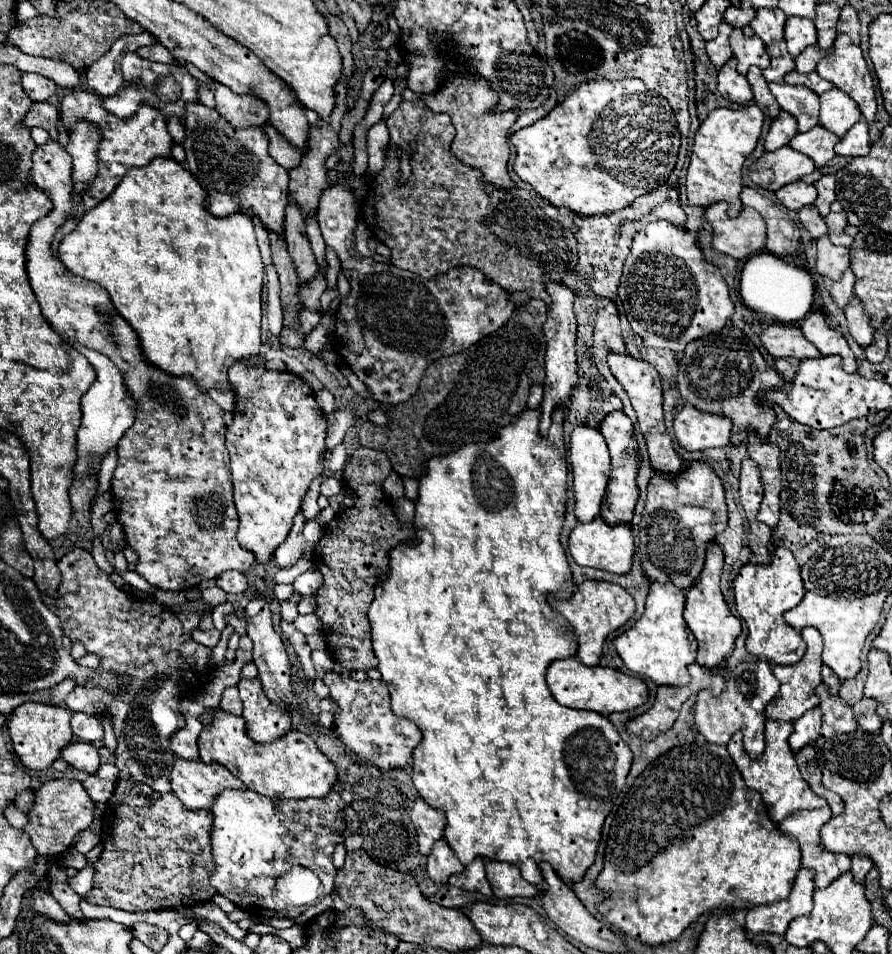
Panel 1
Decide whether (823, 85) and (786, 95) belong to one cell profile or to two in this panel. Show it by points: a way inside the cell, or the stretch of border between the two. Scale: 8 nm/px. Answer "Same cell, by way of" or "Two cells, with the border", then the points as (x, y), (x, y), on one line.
Two cells, with the border (784, 83), (790, 85), (804, 86), (805, 88), (809, 88), (809, 90), (812, 90), (813, 92), (815, 92), (815, 94), (819, 95)

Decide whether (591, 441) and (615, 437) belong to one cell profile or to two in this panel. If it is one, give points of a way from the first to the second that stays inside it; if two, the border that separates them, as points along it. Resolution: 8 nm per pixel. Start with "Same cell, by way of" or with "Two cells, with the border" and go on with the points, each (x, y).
Two cells, with the border (598, 428), (608, 446), (611, 467), (604, 500), (600, 507), (600, 516)

